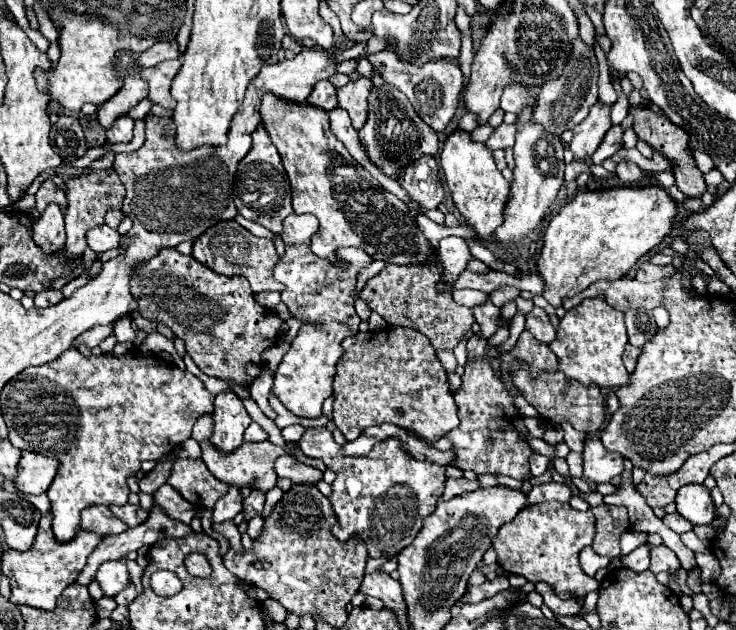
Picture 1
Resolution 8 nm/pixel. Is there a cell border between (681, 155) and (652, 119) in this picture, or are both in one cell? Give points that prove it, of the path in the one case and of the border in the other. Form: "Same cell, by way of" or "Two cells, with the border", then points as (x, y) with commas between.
Same cell, by way of (672, 132), (661, 129)

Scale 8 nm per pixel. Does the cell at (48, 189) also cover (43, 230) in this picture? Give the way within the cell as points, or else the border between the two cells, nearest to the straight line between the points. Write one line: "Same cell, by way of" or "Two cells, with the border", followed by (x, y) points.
Two cells, with the border (41, 213), (45, 211), (45, 208), (47, 208), (47, 206), (50, 203), (58, 204), (62, 209), (64, 209)

